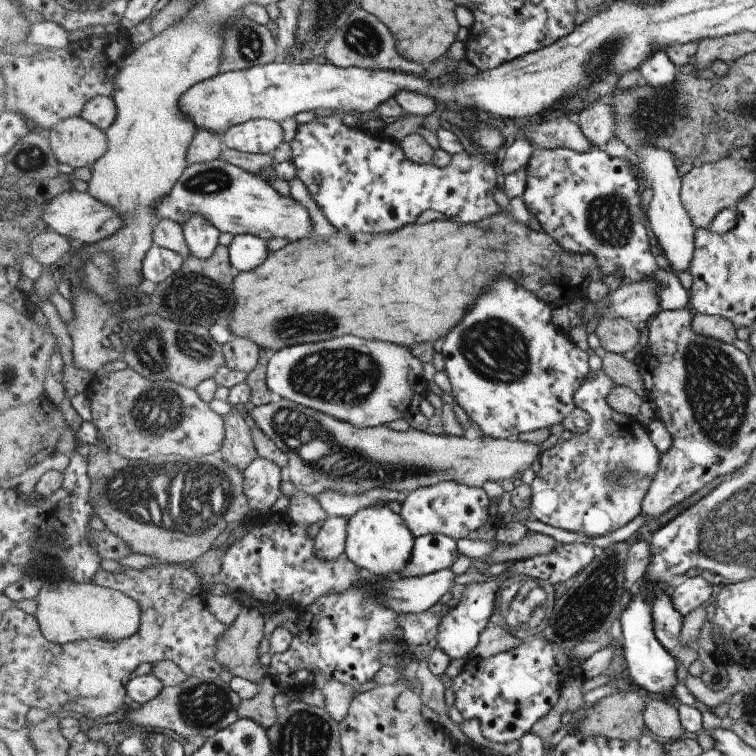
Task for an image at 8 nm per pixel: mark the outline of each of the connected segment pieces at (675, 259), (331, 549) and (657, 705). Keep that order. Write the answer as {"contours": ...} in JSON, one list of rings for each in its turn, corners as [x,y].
{"contours":[[[[648,145],[636,154],[640,159],[640,172],[644,182],[651,187],[653,196],[648,208],[657,246],[660,247],[663,257],[669,262],[671,268],[677,272],[687,272],[695,258],[696,226],[683,204],[680,192],[684,177],[679,176],[678,166],[672,152]]],[[[329,517],[316,535],[316,554],[319,558],[335,560],[346,552],[349,519]]],[[[647,697],[647,708],[644,712],[646,726],[654,737],[665,740],[677,740],[683,737],[685,729],[680,718],[677,703],[662,697]]]]}

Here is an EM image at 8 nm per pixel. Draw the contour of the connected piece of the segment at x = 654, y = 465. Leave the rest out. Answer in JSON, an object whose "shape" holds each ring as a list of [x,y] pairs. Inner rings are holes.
{"shape":[[[598,369],[587,376],[575,393],[576,406],[589,412],[592,425],[584,435],[573,435],[568,441],[560,442],[542,452],[539,458],[540,469],[531,483],[530,509],[533,519],[569,532],[597,537],[623,528],[642,514],[643,501],[659,472],[662,454],[653,444],[646,426],[635,419],[635,416],[617,412],[610,405],[608,398],[616,386],[616,382],[603,369]]]}

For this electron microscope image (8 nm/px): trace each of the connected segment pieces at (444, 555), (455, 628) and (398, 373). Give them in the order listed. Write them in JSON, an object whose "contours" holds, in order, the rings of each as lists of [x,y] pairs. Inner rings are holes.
{"contours":[[[[433,533],[416,537],[414,553],[401,577],[425,576],[451,568],[459,555],[458,541],[445,534]]],[[[487,580],[482,582],[473,582],[465,590],[465,594],[460,598],[456,606],[441,616],[441,622],[437,626],[438,634],[436,636],[437,646],[442,648],[449,656],[453,658],[462,658],[467,660],[473,655],[475,647],[478,645],[482,632],[487,628],[493,610],[495,610],[495,598],[497,590],[503,587],[502,580]]],[[[343,336],[331,342],[285,348],[275,352],[275,356],[270,356],[266,379],[269,388],[282,398],[289,398],[316,411],[327,412],[335,418],[355,424],[356,427],[378,427],[402,418],[411,429],[445,435],[443,422],[438,415],[427,417],[419,410],[421,400],[428,394],[429,380],[424,373],[424,362],[415,356],[413,350],[405,346],[379,340],[363,340],[357,336]]]]}

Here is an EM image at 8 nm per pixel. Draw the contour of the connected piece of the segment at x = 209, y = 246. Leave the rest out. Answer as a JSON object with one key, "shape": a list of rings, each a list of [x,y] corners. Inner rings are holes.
{"shape":[[[201,215],[191,217],[182,227],[192,254],[202,259],[211,258],[219,246],[219,227]]]}

